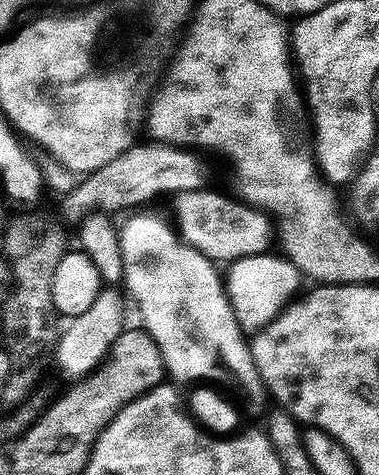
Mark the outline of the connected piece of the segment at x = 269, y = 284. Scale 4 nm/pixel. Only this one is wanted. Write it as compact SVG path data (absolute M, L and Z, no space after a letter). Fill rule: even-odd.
M277 253L248 255L228 264L227 294L237 318L237 324L246 333L273 319L294 298L293 282L299 279L297 269L288 259ZM274 254L274 255L273 255Z

